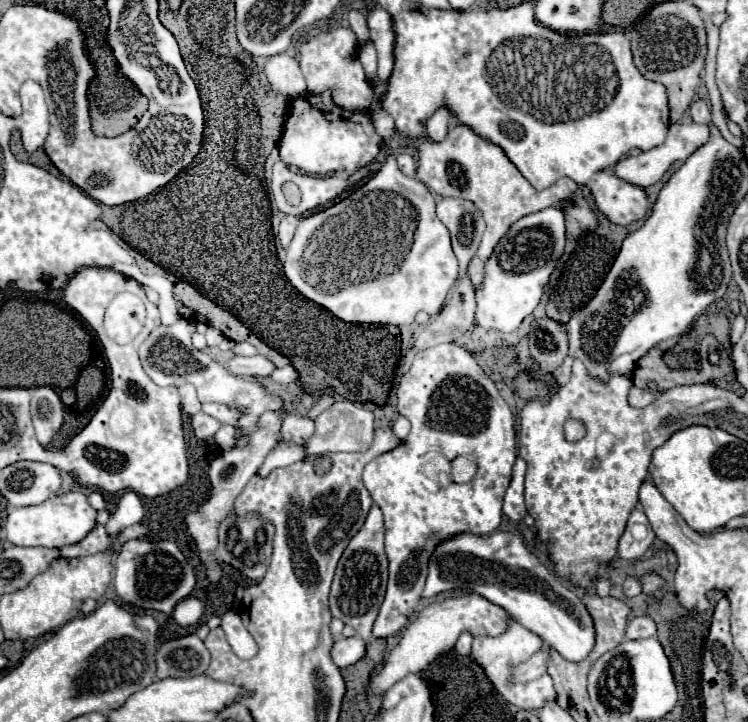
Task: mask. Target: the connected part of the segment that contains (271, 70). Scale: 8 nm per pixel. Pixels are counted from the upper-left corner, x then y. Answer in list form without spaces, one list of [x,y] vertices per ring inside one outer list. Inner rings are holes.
[[[290,54],[270,56],[264,64],[264,74],[274,90],[280,90],[286,98],[306,92],[306,82],[300,72],[298,60]]]

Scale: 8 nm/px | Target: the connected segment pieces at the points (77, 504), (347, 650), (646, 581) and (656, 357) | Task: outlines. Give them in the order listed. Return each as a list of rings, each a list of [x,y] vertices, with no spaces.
[[[80,490],[58,494],[48,498],[38,506],[14,508],[6,518],[6,538],[14,546],[42,546],[42,548],[62,548],[78,544],[88,532],[96,528],[96,510],[90,506],[88,496]]]
[[[360,636],[338,638],[330,650],[330,656],[338,668],[346,668],[350,664],[356,664],[364,656],[364,650],[366,650],[366,642]]]
[[[656,574],[642,576],[640,580],[642,580],[642,586],[644,586],[644,590],[646,590],[648,594],[652,594],[654,590],[658,590],[658,588],[662,586],[662,578],[660,578],[660,576],[656,576]]]
[[[652,348],[636,366],[634,384],[638,388],[648,388],[650,382],[656,384],[658,392],[670,390],[674,386],[708,383],[700,376],[700,369],[670,370],[662,358],[660,348]]]

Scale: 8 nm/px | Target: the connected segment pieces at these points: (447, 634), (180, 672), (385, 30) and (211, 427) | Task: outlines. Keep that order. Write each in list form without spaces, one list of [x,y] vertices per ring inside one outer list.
[[[462,594],[462,596],[450,596],[444,600],[436,600],[422,608],[418,616],[402,630],[398,644],[390,650],[388,658],[372,672],[370,682],[368,682],[368,692],[374,696],[384,694],[390,686],[406,678],[408,674],[418,674],[424,672],[432,662],[436,662],[444,652],[448,652],[458,636],[462,632],[470,632],[472,636],[498,636],[506,632],[512,616],[502,606],[492,604],[480,594]]]
[[[196,634],[164,642],[156,652],[158,678],[190,678],[206,672],[210,652]]]
[[[382,8],[364,10],[368,28],[370,28],[370,40],[374,42],[378,50],[378,82],[384,82],[392,72],[392,26],[390,26],[390,14]]]
[[[198,412],[196,416],[192,416],[192,418],[190,418],[190,426],[192,426],[194,436],[196,436],[198,440],[206,440],[206,438],[214,436],[214,434],[220,430],[220,422],[218,422],[216,418],[204,414],[204,412]]]

